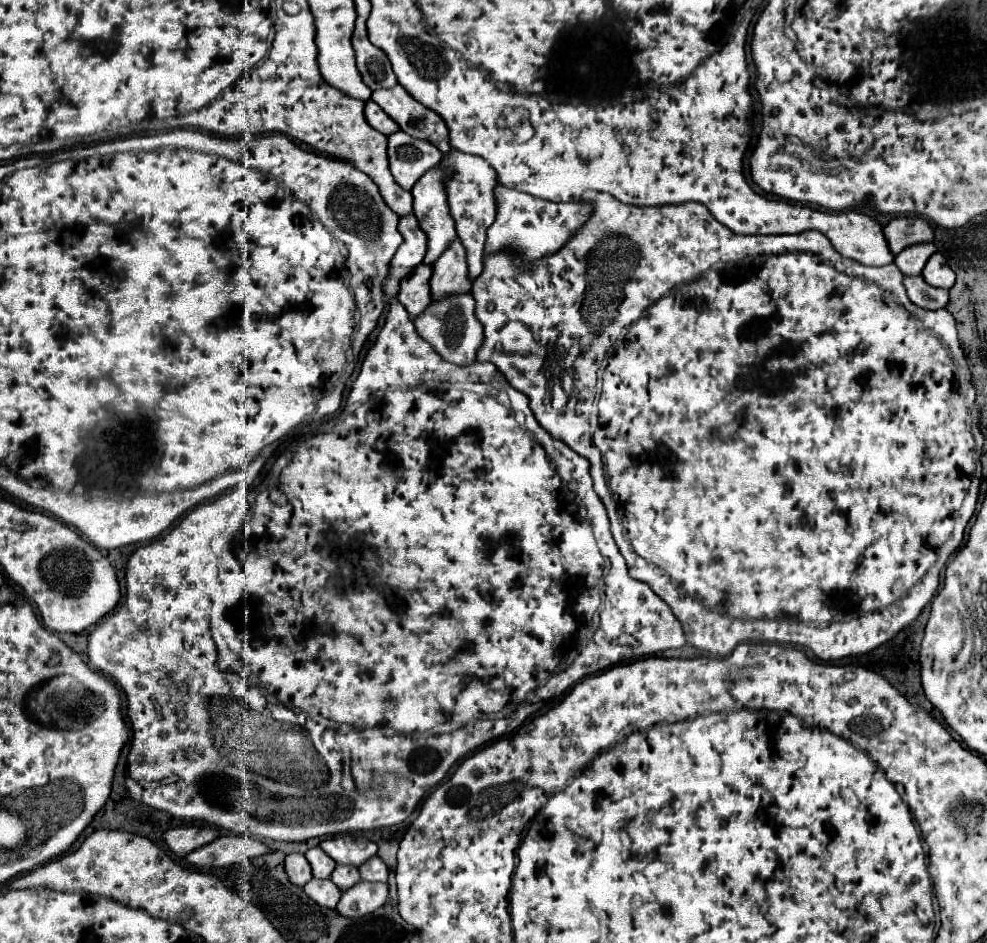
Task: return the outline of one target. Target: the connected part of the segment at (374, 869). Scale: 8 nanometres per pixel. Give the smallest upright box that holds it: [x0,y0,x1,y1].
[359,855,389,883]

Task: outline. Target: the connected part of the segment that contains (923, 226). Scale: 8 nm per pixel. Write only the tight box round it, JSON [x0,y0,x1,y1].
[883,215,933,255]

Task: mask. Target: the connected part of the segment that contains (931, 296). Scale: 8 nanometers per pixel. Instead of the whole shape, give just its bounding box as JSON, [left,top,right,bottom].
[903,275,949,309]

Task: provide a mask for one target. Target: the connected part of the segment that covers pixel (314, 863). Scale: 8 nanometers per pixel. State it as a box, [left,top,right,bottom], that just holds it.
[305,847,335,879]

